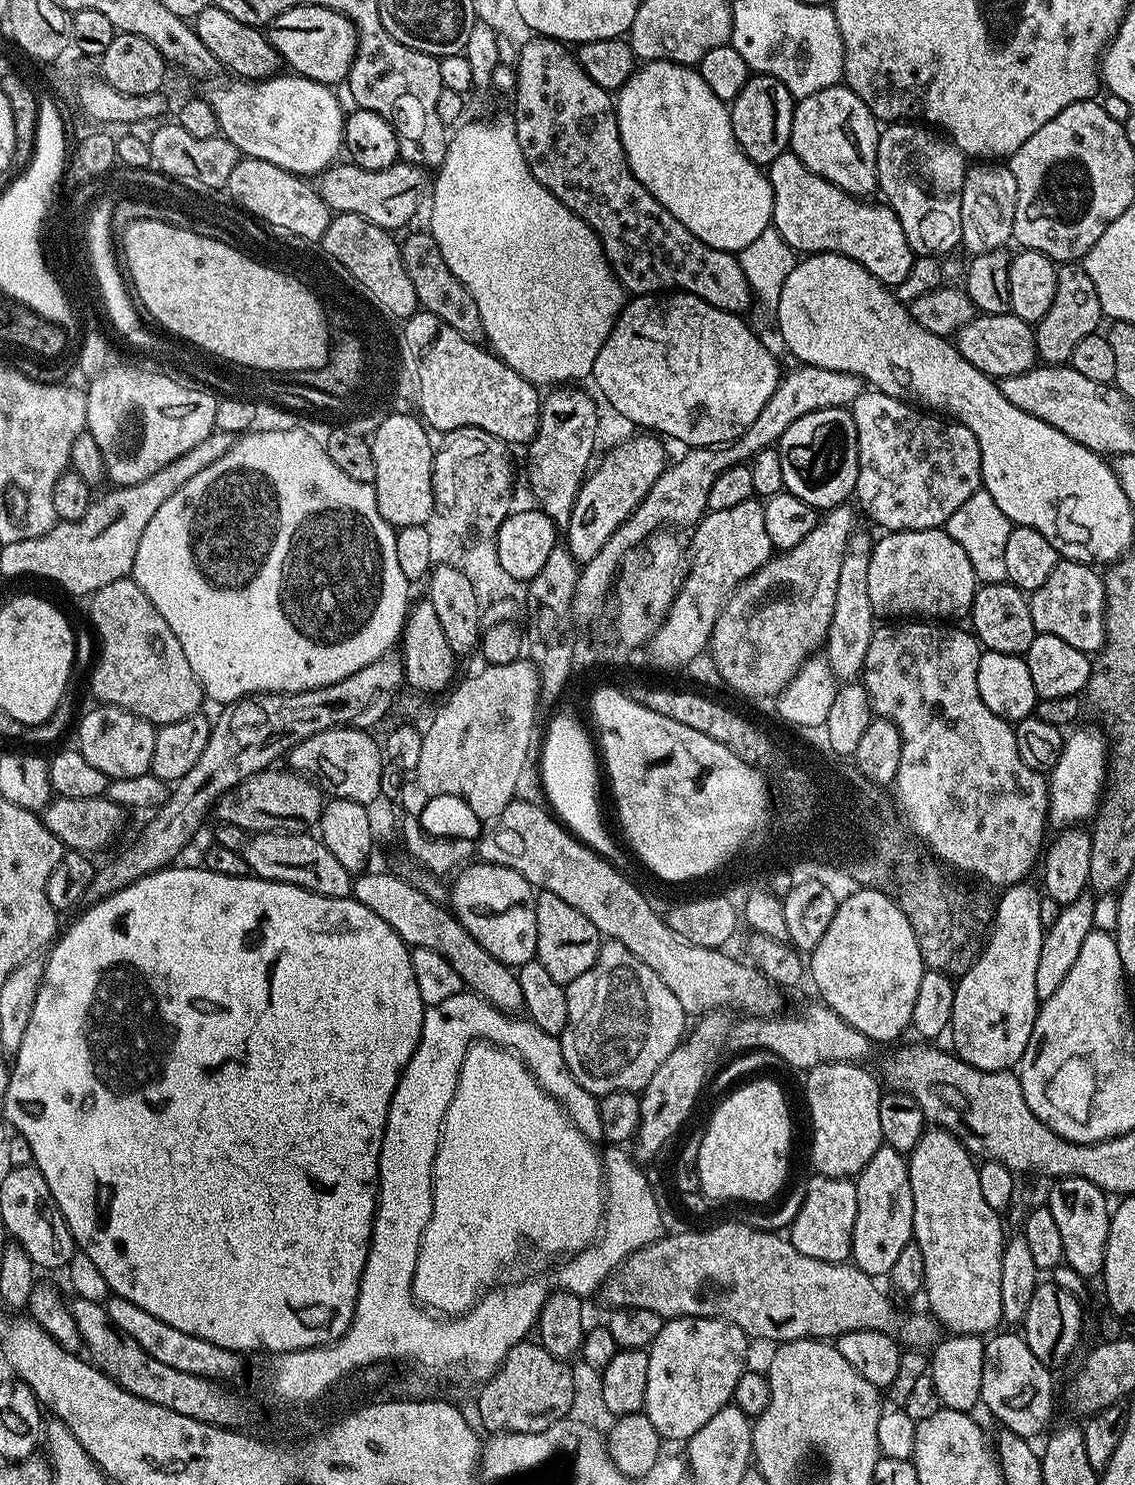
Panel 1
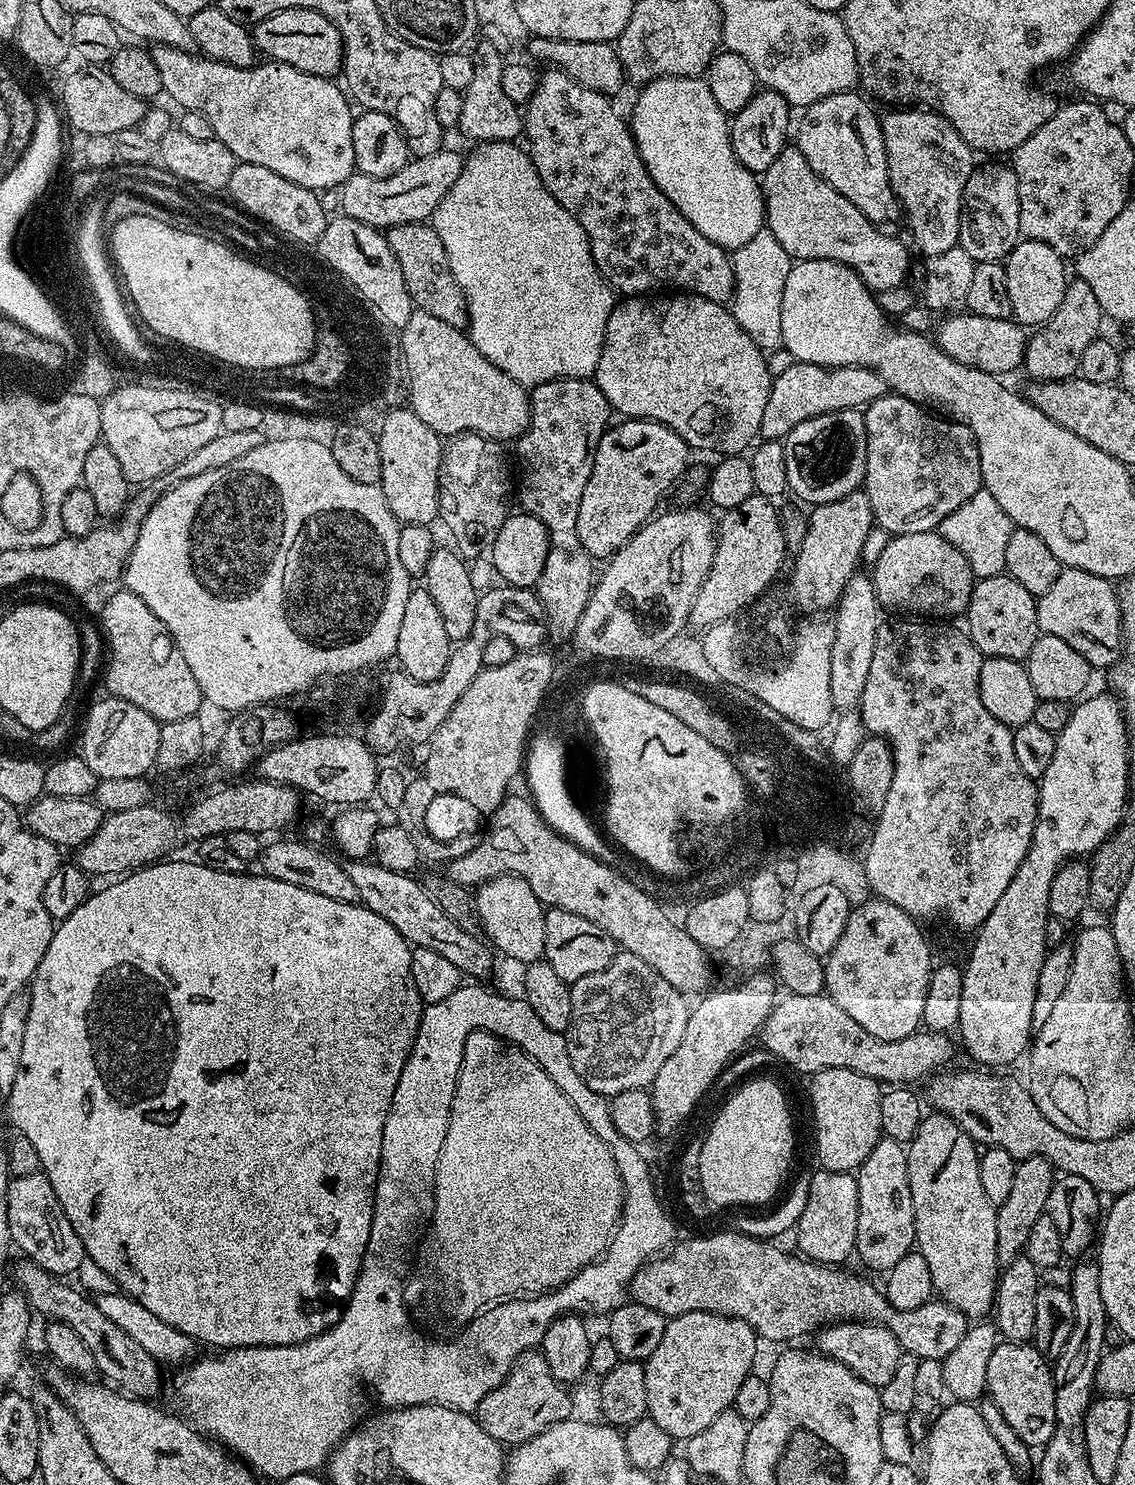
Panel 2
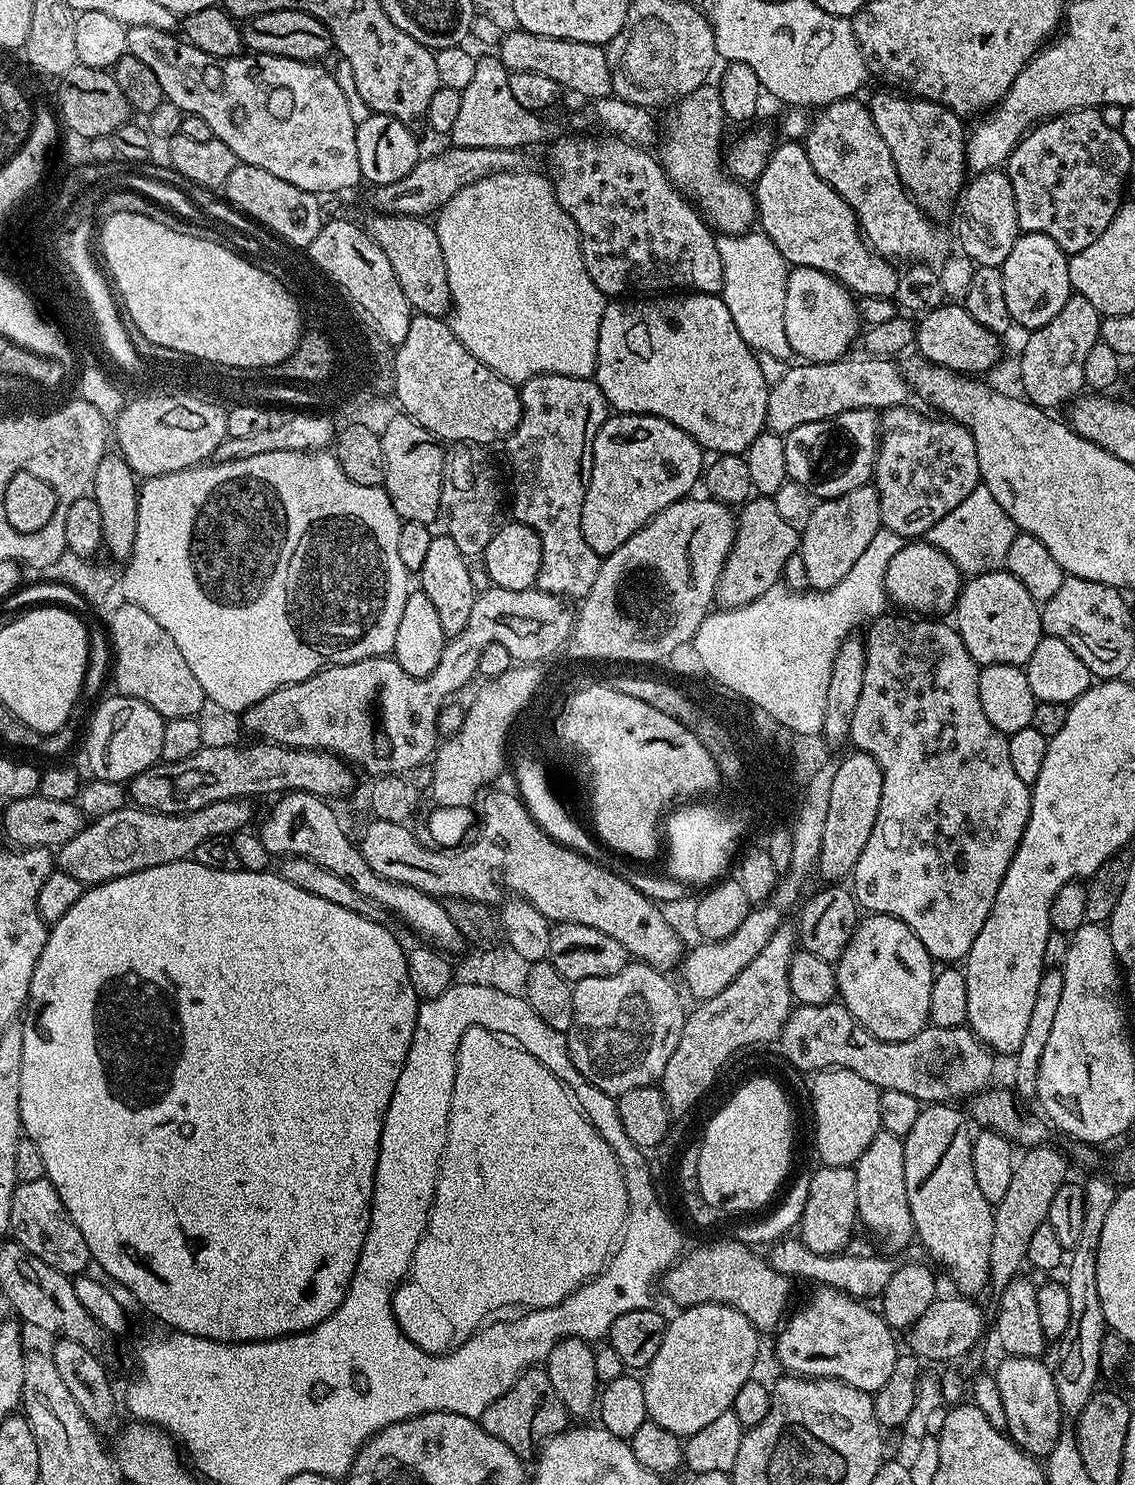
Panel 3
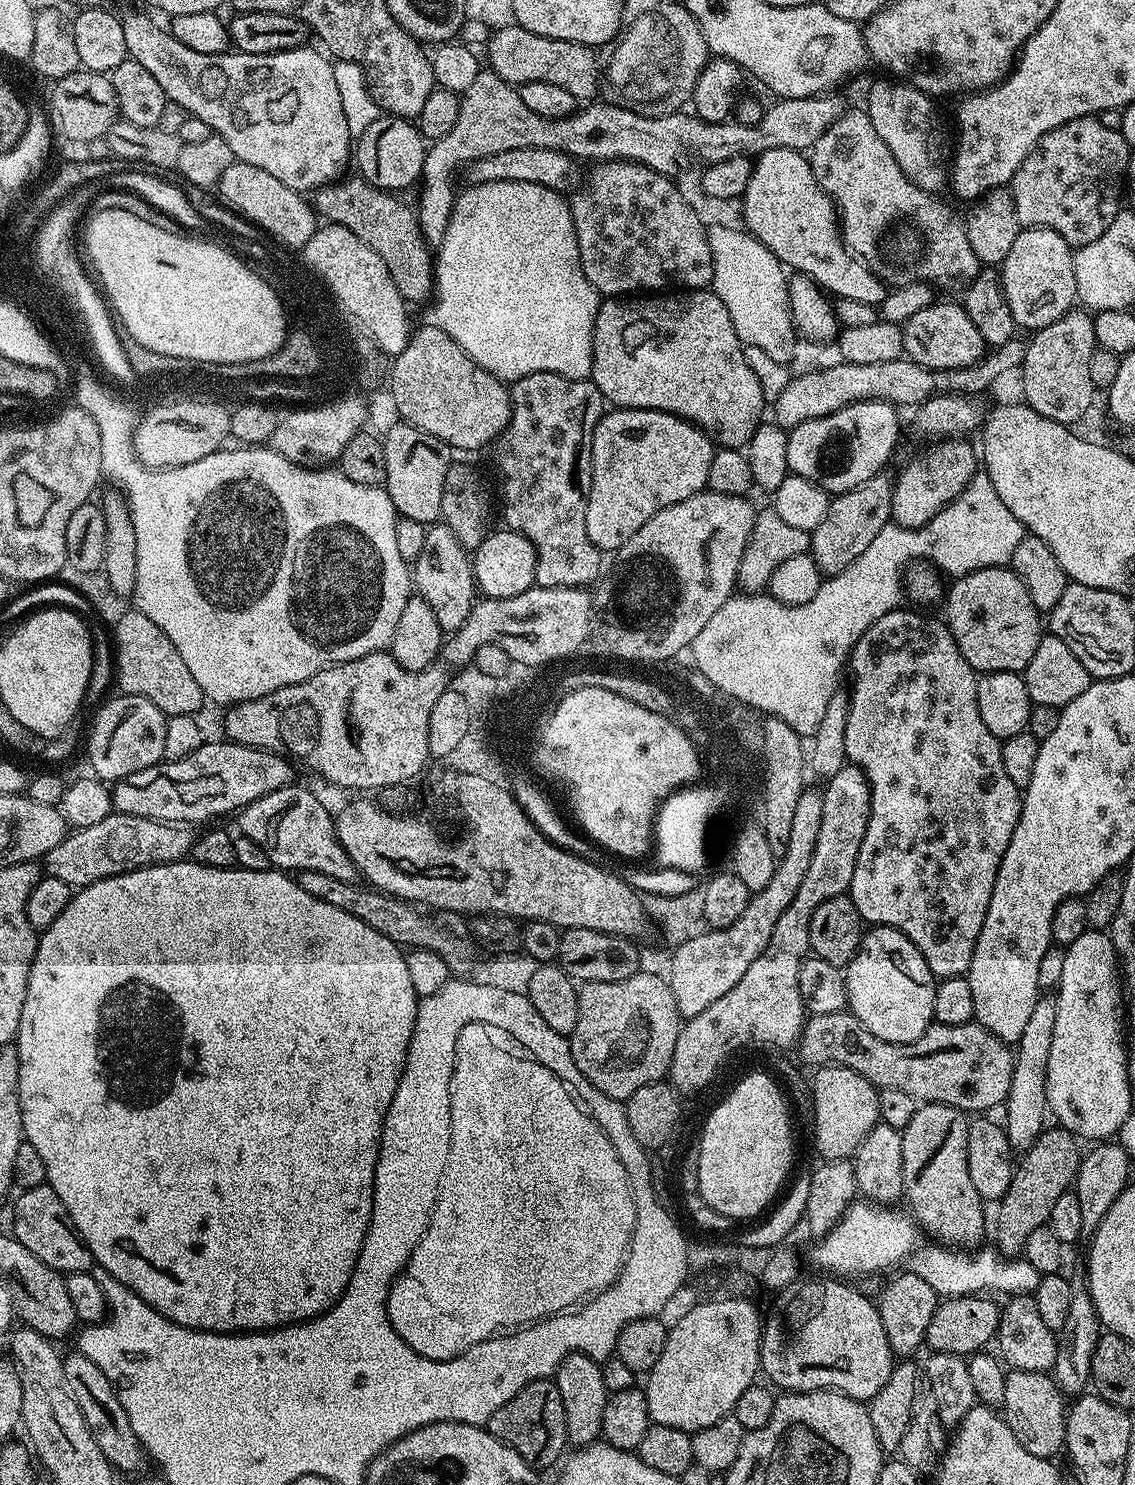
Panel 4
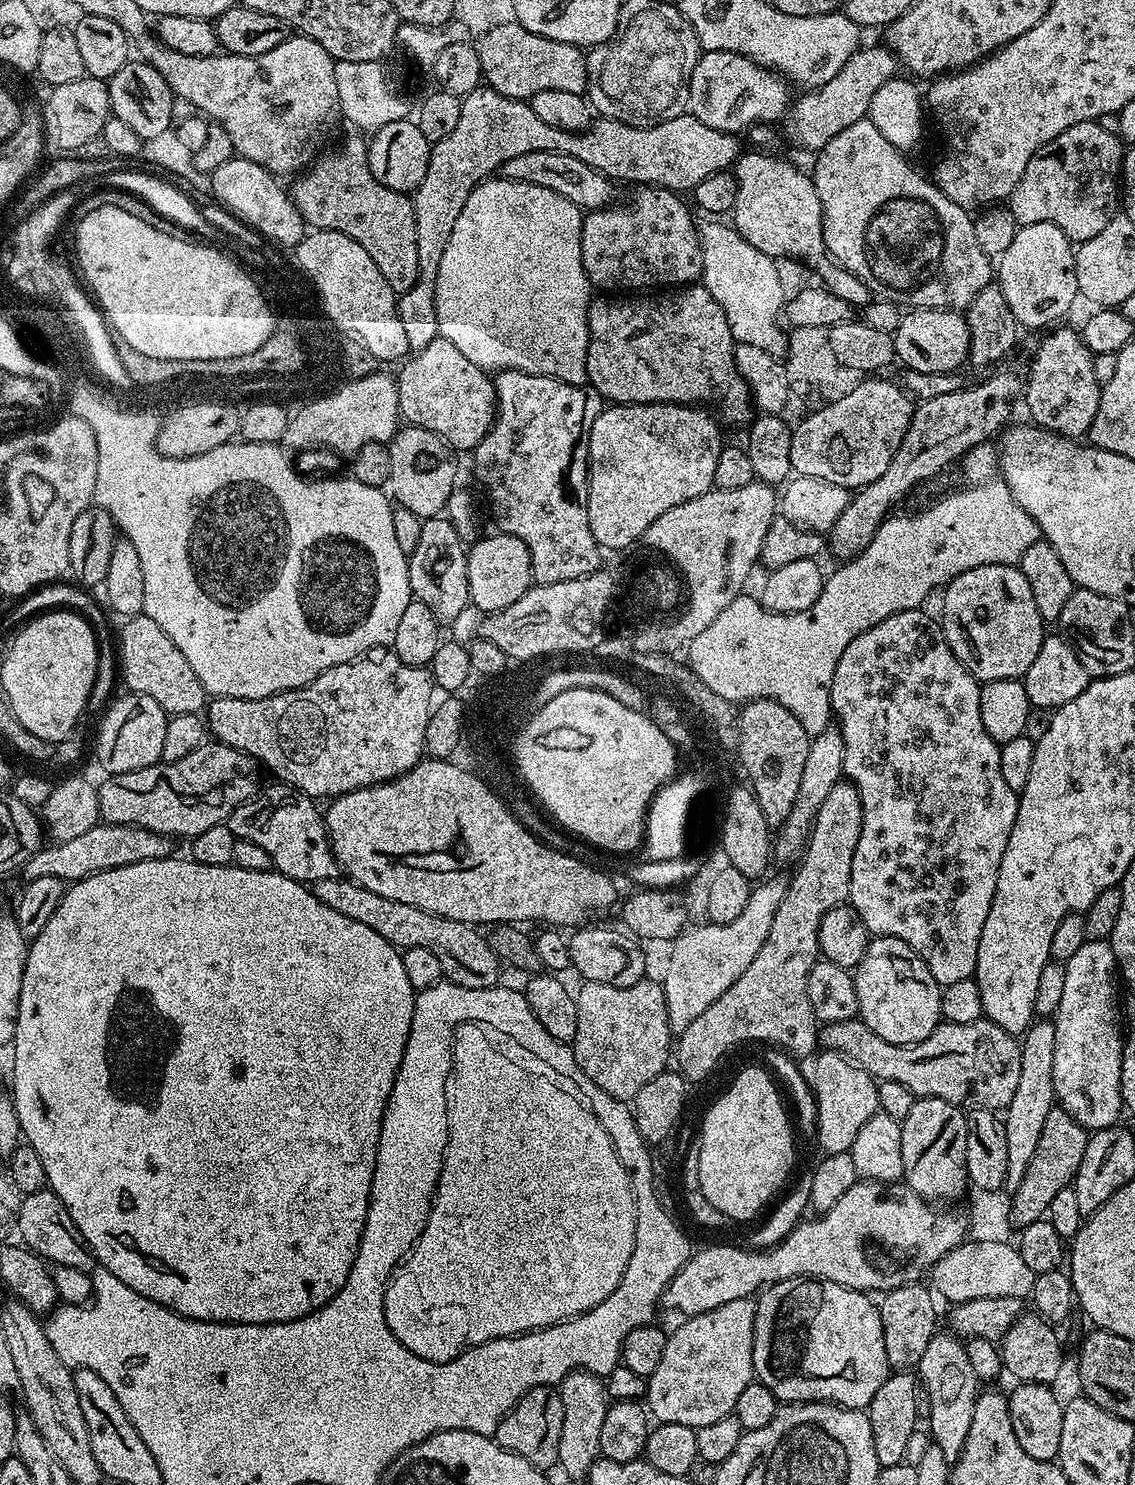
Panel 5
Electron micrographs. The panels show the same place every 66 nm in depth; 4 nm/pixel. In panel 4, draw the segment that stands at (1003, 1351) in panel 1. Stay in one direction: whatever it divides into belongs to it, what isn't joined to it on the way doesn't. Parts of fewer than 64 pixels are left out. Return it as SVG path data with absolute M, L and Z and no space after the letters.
M1009 1371L1002 1415L1010 1430L1014 1430L1014 1438L1018 1438L1018 1442L1022 1442L1022 1446L1025 1450L1030 1450L1030 1454L1052 1460L1064 1452L1068 1421L1066 1396L1049 1373Z

